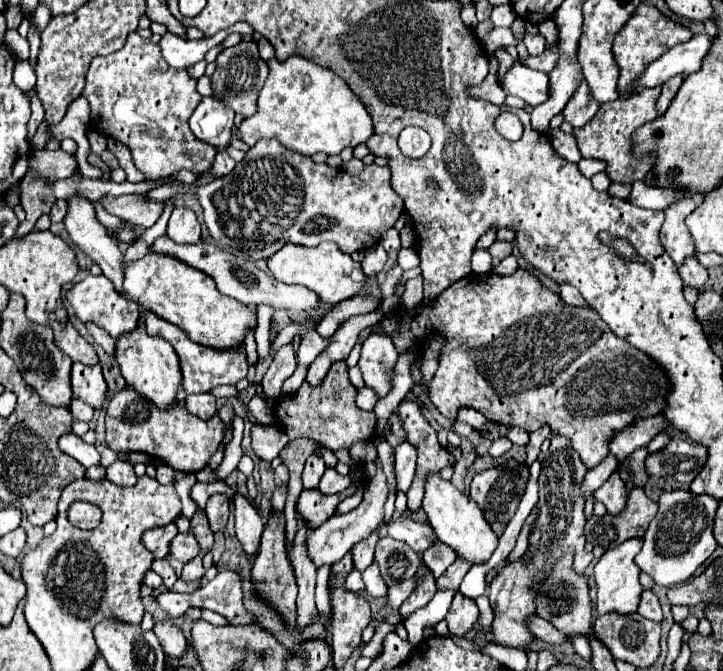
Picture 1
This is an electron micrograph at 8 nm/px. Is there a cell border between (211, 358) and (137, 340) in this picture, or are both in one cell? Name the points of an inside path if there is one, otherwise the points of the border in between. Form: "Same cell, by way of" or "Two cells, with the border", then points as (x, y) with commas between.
Two cells, with the border (142, 318), (146, 331), (150, 335), (162, 337), (174, 348), (176, 355), (179, 357), (179, 366), (182, 370), (182, 387)

